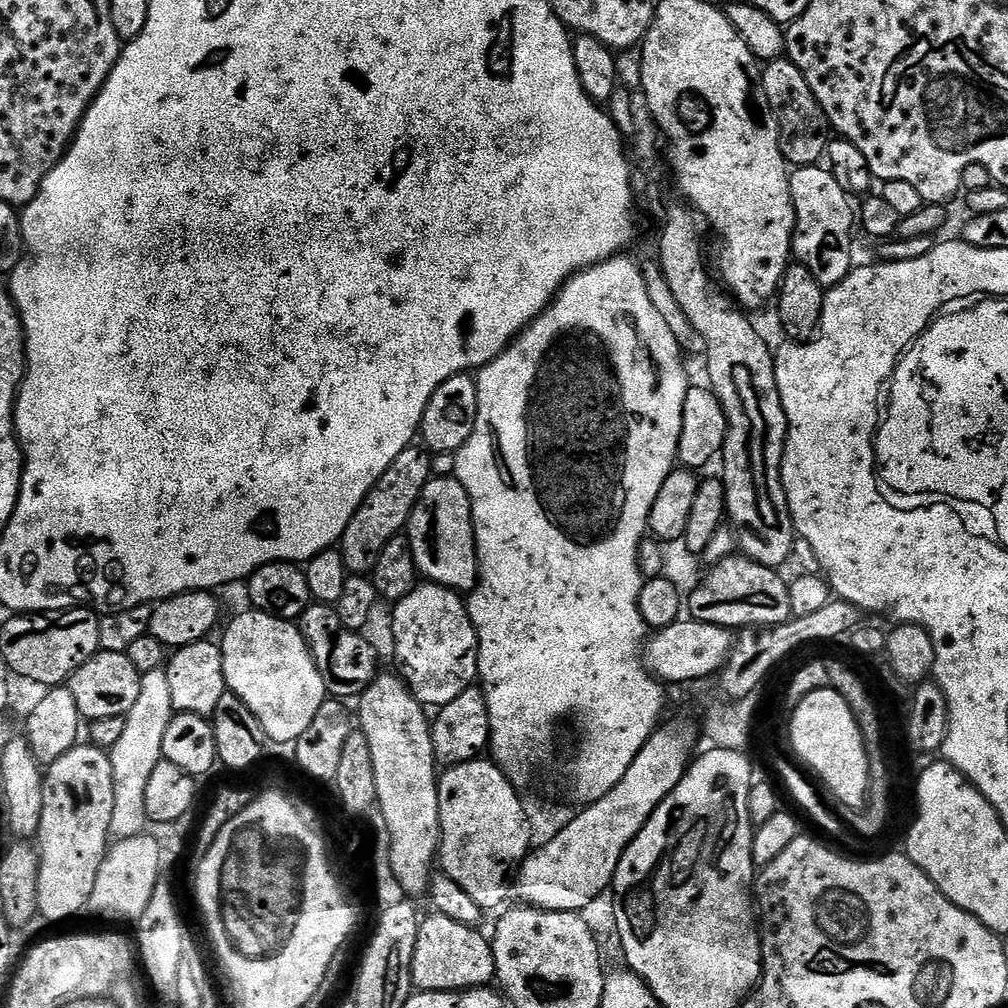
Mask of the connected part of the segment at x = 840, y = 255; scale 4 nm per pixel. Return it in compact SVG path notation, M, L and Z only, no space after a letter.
M809 164L800 166L789 175L790 194L792 195L792 205L796 211L796 229L792 235L792 254L799 263L806 265L810 274L818 278L818 282L824 285L825 289L830 289L835 284L841 284L848 277L848 273L854 267L852 261L852 224L854 228L854 204L850 201L849 193L838 186L838 178L827 167L820 164Z

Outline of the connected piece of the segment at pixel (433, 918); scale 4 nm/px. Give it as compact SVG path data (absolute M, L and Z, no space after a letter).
M429 911L427 915L420 921L418 942L414 942L413 989L422 992L467 992L470 988L483 988L491 985L496 979L491 939L485 933L483 936L479 927L462 926L462 922L454 922L454 918L446 918L446 914L441 912Z

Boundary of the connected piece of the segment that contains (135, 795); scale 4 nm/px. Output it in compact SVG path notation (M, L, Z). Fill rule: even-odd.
M164 668L150 670L140 677L142 690L138 693L138 702L130 706L124 717L126 730L122 730L122 739L108 752L110 766L114 774L114 814L110 817L110 830L116 840L125 840L141 835L150 821L146 814L146 786L150 783L150 774L154 766L164 759L162 738L166 735L166 726L170 726L174 715L170 702L170 678Z

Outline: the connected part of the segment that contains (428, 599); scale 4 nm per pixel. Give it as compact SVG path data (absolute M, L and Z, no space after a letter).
M417 583L406 598L395 601L392 612L392 640L396 643L396 664L399 675L421 704L439 710L473 687L478 680L478 638L468 613L465 597L441 584Z

